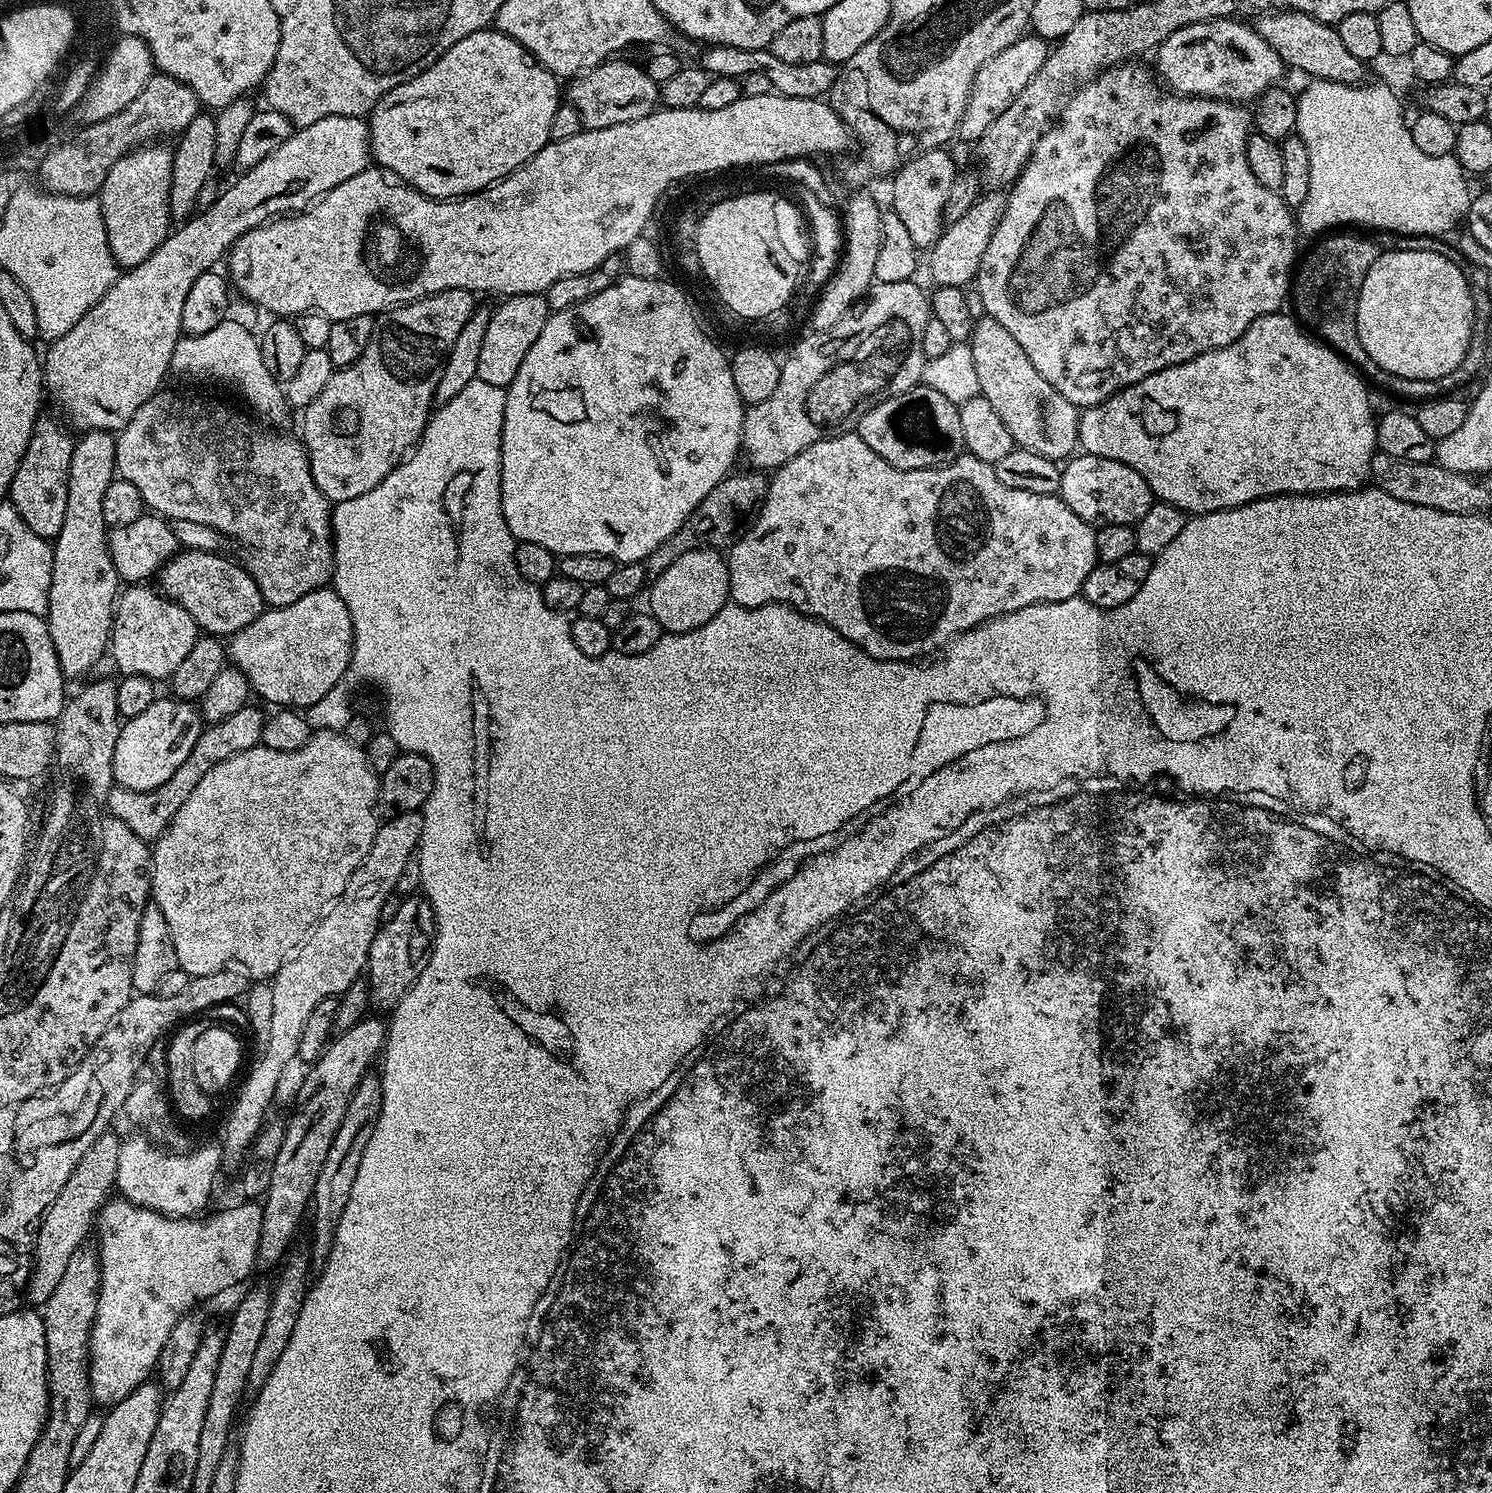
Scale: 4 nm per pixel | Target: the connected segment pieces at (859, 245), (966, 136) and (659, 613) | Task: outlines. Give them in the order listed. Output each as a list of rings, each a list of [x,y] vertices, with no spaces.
[[[852,196],[848,200],[848,205],[842,211],[842,229],[843,229],[843,251],[840,253],[839,264],[836,265],[835,272],[820,288],[814,303],[810,308],[810,325],[811,331],[821,332],[822,330],[830,330],[830,326],[834,326],[838,322],[842,322],[842,318],[846,313],[855,306],[867,294],[869,288],[872,287],[876,280],[874,274],[874,265],[878,263],[878,246],[882,246],[882,218],[880,213],[881,205],[878,206],[868,196]]]
[[[1025,34],[1010,46],[1006,46],[1006,50],[994,54],[990,62],[983,64],[974,78],[972,89],[968,92],[968,101],[958,129],[959,139],[979,141],[980,136],[986,134],[990,122],[994,122],[994,118],[998,118],[998,114],[1002,114],[1002,110],[1006,110],[1010,102],[1014,102],[1014,98],[1022,94],[1022,90],[1026,90],[1026,86],[1035,78],[1038,70],[1042,70],[1049,51],[1049,45],[1039,36]]]
[[[695,548],[675,562],[670,562],[662,574],[651,581],[647,589],[647,611],[658,618],[661,629],[669,632],[689,632],[714,618],[718,610],[729,603],[730,574],[727,559],[715,548]]]

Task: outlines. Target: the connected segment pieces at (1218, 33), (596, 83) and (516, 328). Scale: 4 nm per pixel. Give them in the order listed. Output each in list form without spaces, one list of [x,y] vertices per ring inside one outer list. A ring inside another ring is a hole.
[[[1225,18],[1222,20],[1207,20],[1201,24],[1187,24],[1182,30],[1170,34],[1155,49],[1156,64],[1154,68],[1165,81],[1169,80],[1171,87],[1177,93],[1185,96],[1209,96],[1211,100],[1230,100],[1233,102],[1252,102],[1257,96],[1264,93],[1267,88],[1273,87],[1276,80],[1283,72],[1286,72],[1284,59],[1276,53],[1257,34],[1255,27],[1239,24],[1239,19]]]
[[[609,58],[594,66],[567,85],[566,100],[578,110],[581,125],[589,128],[609,128],[619,124],[629,124],[638,118],[657,111],[660,104],[660,85],[650,78],[650,74],[640,65],[631,64],[624,58]]]
[[[535,292],[534,294],[518,294],[499,301],[500,305],[495,305],[490,326],[486,326],[486,335],[482,341],[482,351],[478,354],[478,370],[476,379],[482,382],[490,382],[490,386],[498,386],[507,389],[510,382],[514,382],[514,374],[518,374],[518,366],[522,366],[522,358],[526,358],[530,346],[534,346],[534,341],[538,339],[538,334],[542,334],[542,326],[546,326],[550,309],[548,307],[547,295]]]

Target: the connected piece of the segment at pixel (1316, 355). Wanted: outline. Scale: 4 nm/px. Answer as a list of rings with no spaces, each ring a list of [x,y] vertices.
[[[1283,311],[1271,312],[1258,318],[1230,346],[1211,348],[1181,364],[1158,370],[1142,382],[1134,382],[1121,388],[1108,400],[1095,404],[1080,412],[1079,447],[1087,455],[1114,458],[1142,474],[1150,486],[1157,501],[1178,506],[1185,514],[1213,512],[1223,508],[1237,508],[1260,500],[1264,496],[1282,496],[1285,494],[1319,494],[1322,492],[1350,492],[1365,487],[1372,470],[1372,458],[1377,451],[1376,421],[1367,402],[1369,385],[1364,385],[1361,373],[1349,364],[1335,348],[1313,338],[1291,315],[1284,316]]]

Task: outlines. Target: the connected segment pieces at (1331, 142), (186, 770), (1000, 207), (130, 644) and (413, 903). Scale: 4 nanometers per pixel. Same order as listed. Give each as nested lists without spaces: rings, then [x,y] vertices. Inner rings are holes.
[[[1313,79],[1304,88],[1304,93],[1299,93],[1296,105],[1298,118],[1296,119],[1296,132],[1306,142],[1306,150],[1310,150],[1310,190],[1306,194],[1306,202],[1298,209],[1298,224],[1301,229],[1308,232],[1324,234],[1329,230],[1336,230],[1339,224],[1365,224],[1368,228],[1381,228],[1384,232],[1409,232],[1412,236],[1440,236],[1448,232],[1456,223],[1463,221],[1472,206],[1473,193],[1468,192],[1468,180],[1464,168],[1455,155],[1433,158],[1430,154],[1422,154],[1418,146],[1414,146],[1412,129],[1409,121],[1404,120],[1404,112],[1400,109],[1400,100],[1384,84],[1372,84],[1364,88],[1360,84],[1343,84],[1333,80]]]
[[[245,706],[242,710],[238,710],[238,714],[230,714],[230,718],[219,720],[217,724],[208,724],[201,731],[198,742],[194,742],[194,750],[190,750],[186,762],[182,762],[182,766],[178,766],[178,770],[174,770],[174,774],[170,774],[170,778],[166,778],[166,782],[162,782],[162,786],[158,786],[154,790],[126,790],[114,786],[108,792],[106,801],[108,812],[114,814],[114,818],[118,818],[118,822],[126,822],[126,826],[130,826],[130,830],[134,830],[134,834],[138,834],[138,838],[142,838],[146,842],[159,840],[174,818],[174,814],[178,814],[178,810],[182,810],[182,802],[186,802],[186,798],[190,798],[194,786],[198,786],[198,782],[202,782],[204,775],[210,774],[210,770],[214,770],[214,766],[218,766],[218,762],[226,762],[226,758],[230,758],[234,754],[242,754],[242,750],[250,750],[260,744],[260,735],[264,729],[266,716],[265,713],[262,714],[258,709],[252,707]]]
[[[987,191],[970,206],[970,210],[966,210],[966,214],[962,214],[962,218],[958,218],[958,222],[945,227],[927,253],[928,272],[932,275],[933,285],[941,288],[946,286],[964,288],[975,281],[982,262],[982,254],[986,254],[986,246],[990,246],[990,238],[1004,213],[1005,199],[1003,191]]]
[[[128,586],[119,593],[112,618],[112,634],[110,637],[110,656],[116,663],[117,673],[126,676],[145,676],[157,682],[167,681],[178,670],[178,665],[182,663],[182,658],[190,654],[190,650],[196,644],[198,629],[194,618],[182,610],[167,596],[161,594],[155,587],[148,586]]]
[[[423,898],[401,899],[394,918],[383,921],[370,942],[366,979],[368,998],[373,1009],[381,1008],[391,1013],[396,1003],[414,986],[430,947],[430,912],[428,901]]]

